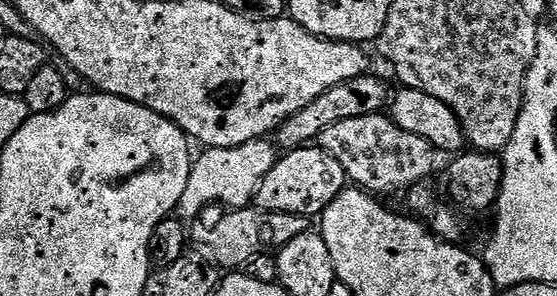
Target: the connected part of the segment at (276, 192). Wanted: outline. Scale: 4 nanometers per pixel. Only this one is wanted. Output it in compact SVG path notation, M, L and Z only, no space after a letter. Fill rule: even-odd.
M305 147L303 149L289 149L270 167L270 173L262 179L254 196L255 208L264 213L289 213L309 219L319 218L330 203L334 203L336 196L349 184L346 171L342 171L342 165L334 155L330 155L325 149L319 147Z

